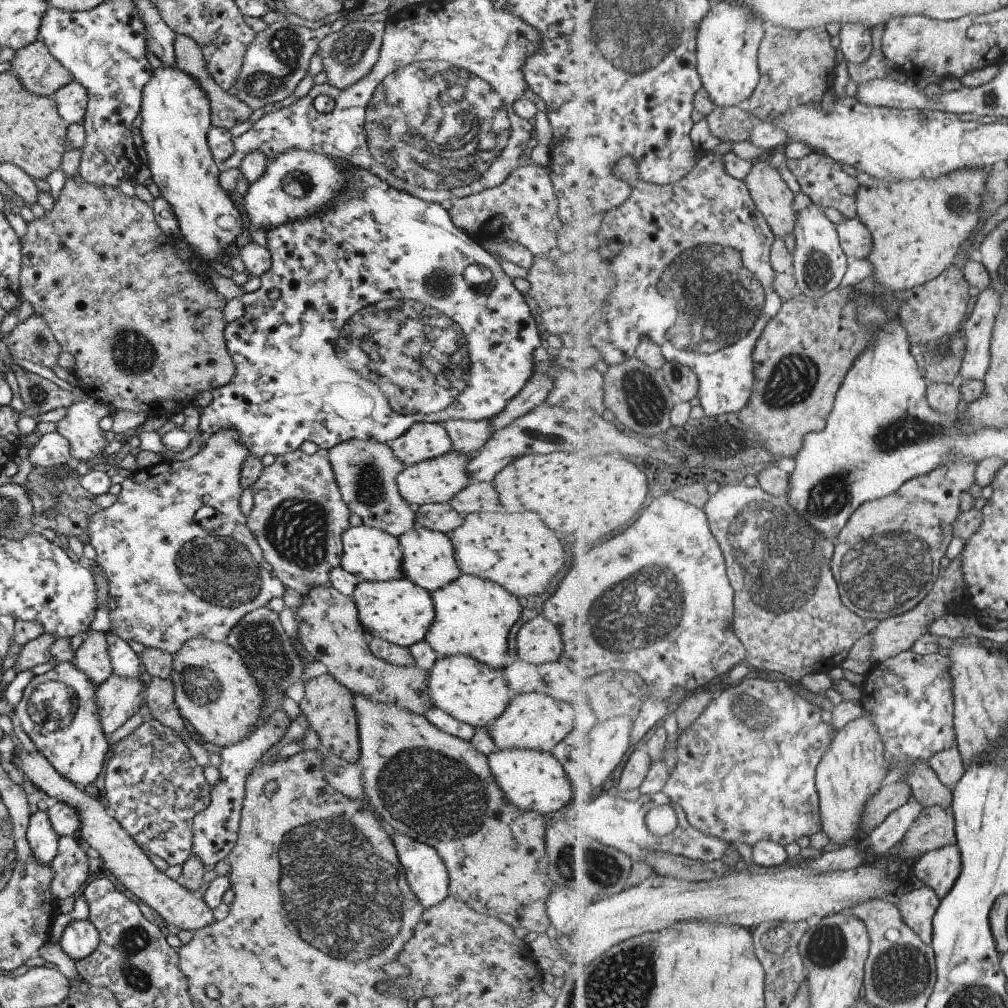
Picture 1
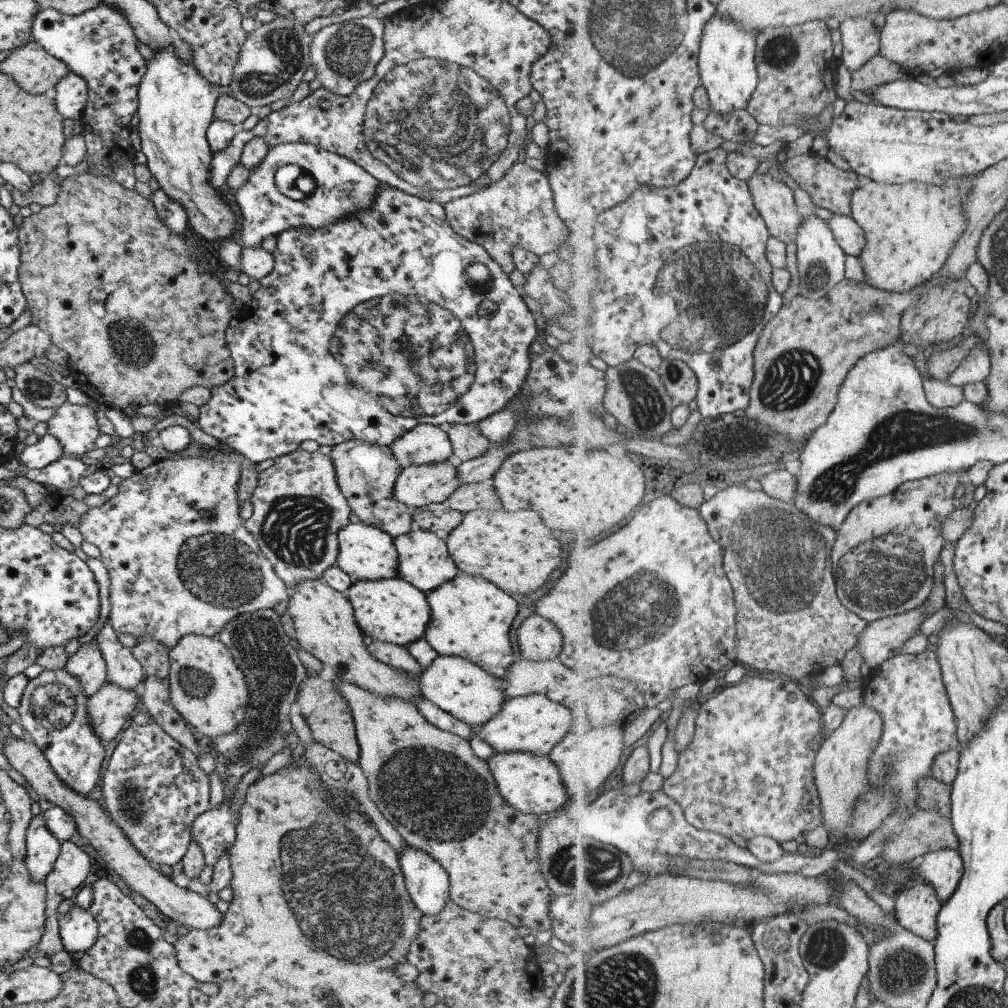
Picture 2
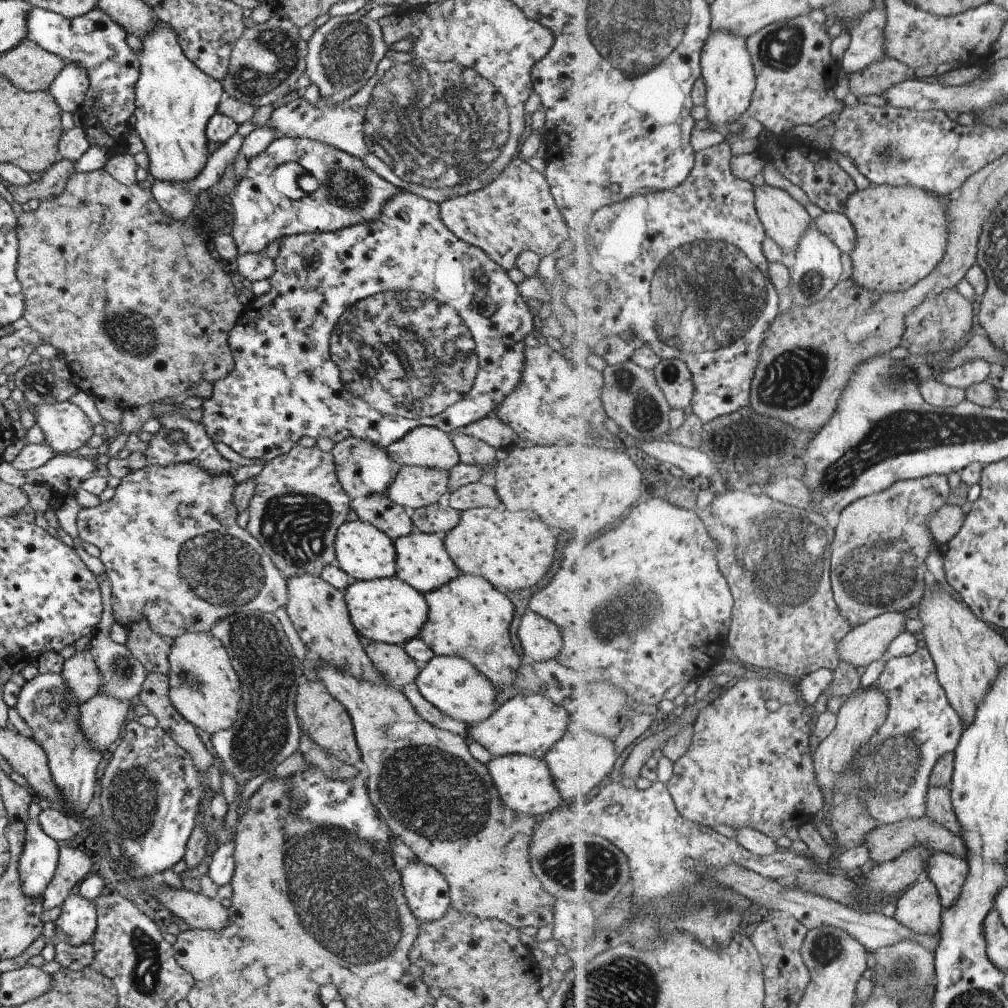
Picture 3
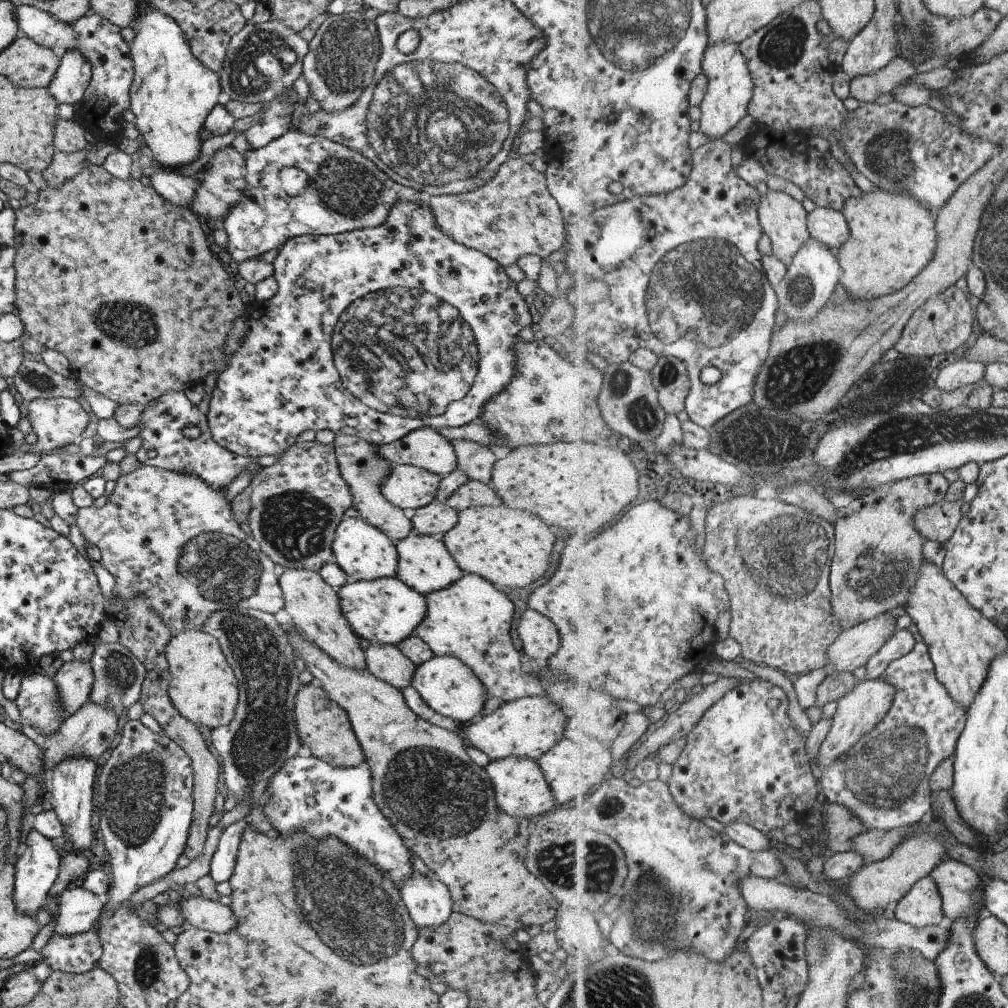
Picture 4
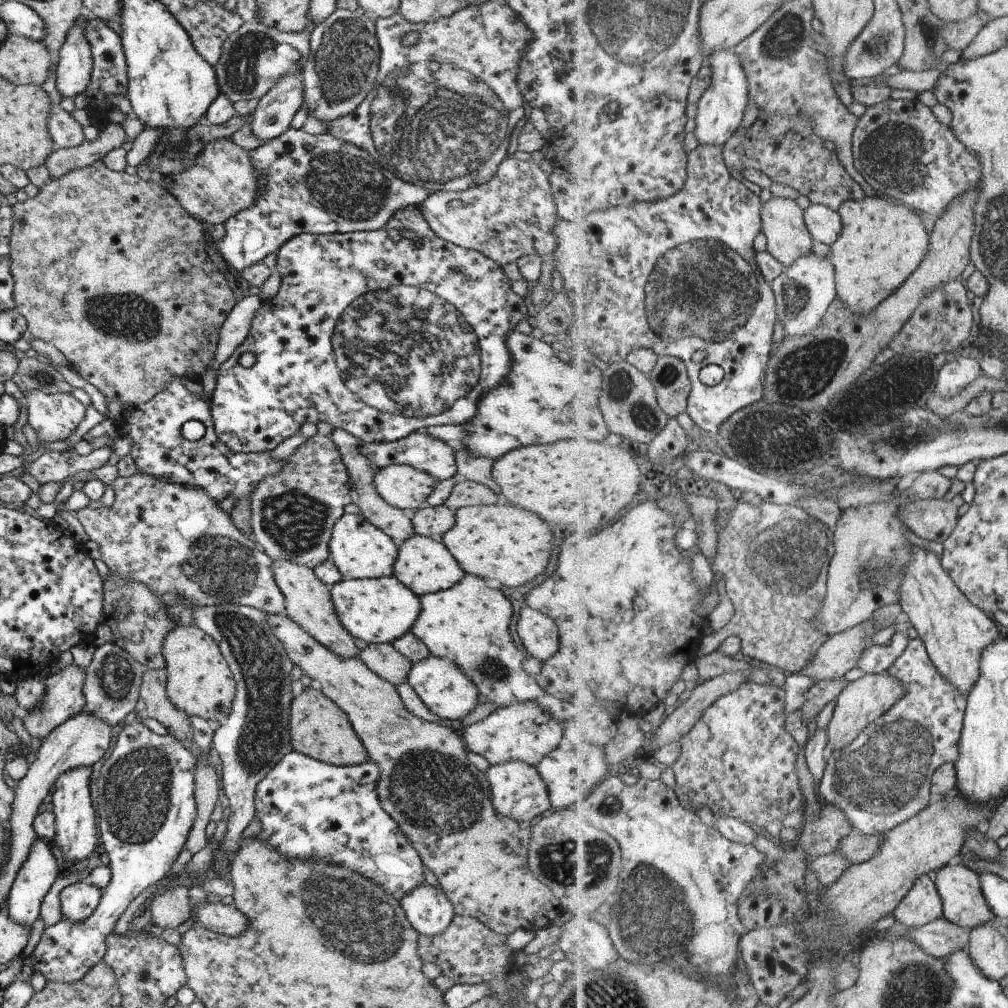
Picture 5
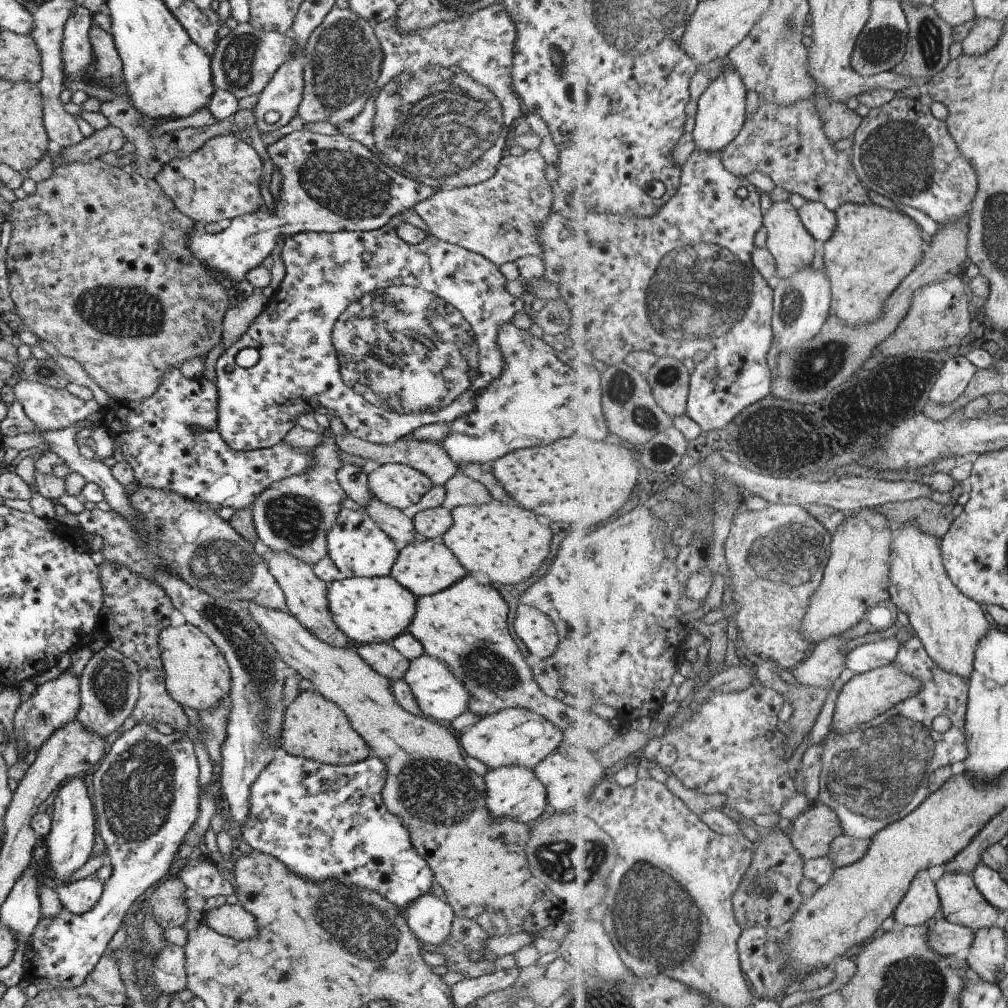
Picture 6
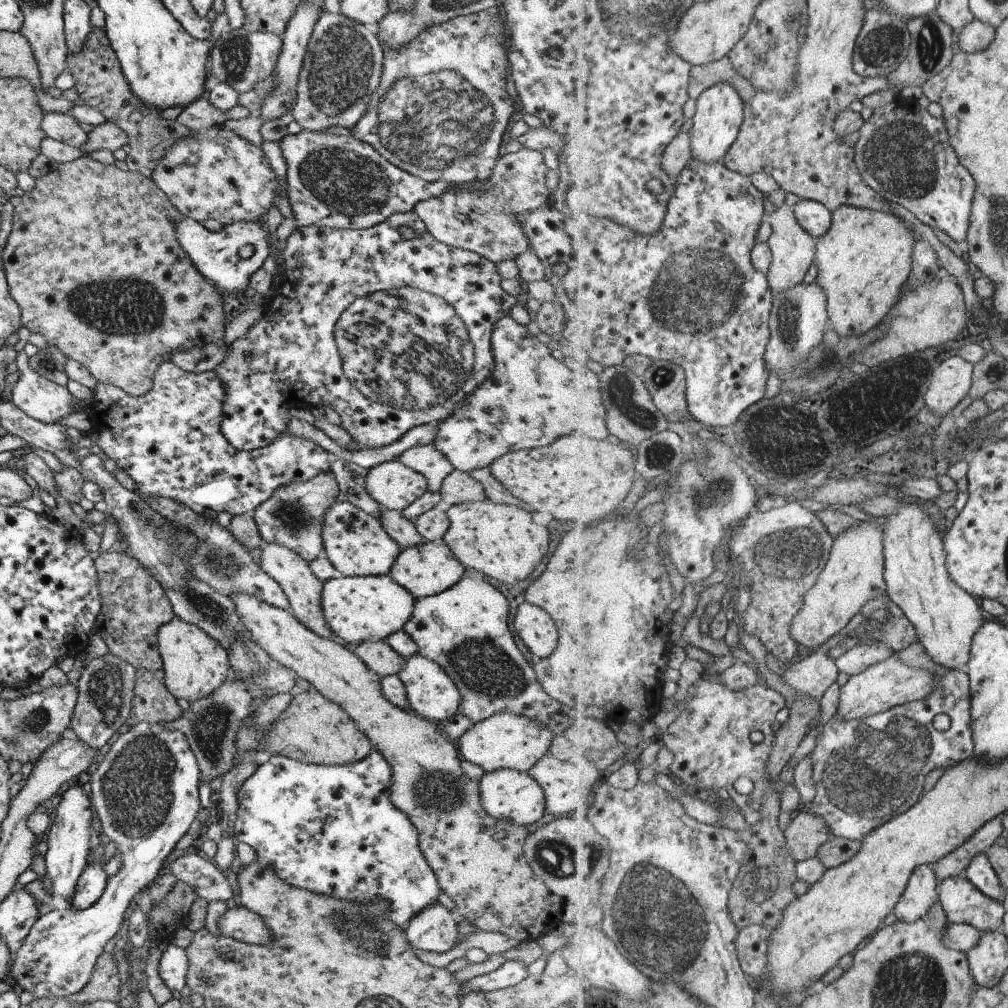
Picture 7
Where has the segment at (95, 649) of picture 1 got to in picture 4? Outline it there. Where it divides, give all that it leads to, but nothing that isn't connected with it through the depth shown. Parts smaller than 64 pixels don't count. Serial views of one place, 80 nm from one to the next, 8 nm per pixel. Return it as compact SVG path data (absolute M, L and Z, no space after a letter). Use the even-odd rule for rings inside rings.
M72 659L62 663L52 679L65 714L72 715L88 701L94 676L87 659Z

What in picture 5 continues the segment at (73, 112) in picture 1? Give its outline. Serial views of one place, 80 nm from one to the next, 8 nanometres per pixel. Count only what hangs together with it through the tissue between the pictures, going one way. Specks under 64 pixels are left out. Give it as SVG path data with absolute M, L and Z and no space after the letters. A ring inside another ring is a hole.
M81 13L68 28L64 41L58 50L55 62L55 88L61 98L75 98L83 94L92 72L92 56L82 30L87 20Z

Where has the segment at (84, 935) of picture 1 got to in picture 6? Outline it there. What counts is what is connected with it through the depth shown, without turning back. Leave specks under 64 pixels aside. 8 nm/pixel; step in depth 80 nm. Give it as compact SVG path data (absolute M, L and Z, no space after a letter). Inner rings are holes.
M92 874L70 884L57 884L55 892L63 910L79 916L91 910L99 900L102 884Z

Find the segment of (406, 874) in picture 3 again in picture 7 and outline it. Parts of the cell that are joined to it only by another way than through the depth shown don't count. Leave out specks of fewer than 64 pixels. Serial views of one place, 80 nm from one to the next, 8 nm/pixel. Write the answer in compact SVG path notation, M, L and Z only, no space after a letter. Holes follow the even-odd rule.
M431 903L416 912L403 926L407 942L427 952L445 952L455 946L457 919L441 903Z

